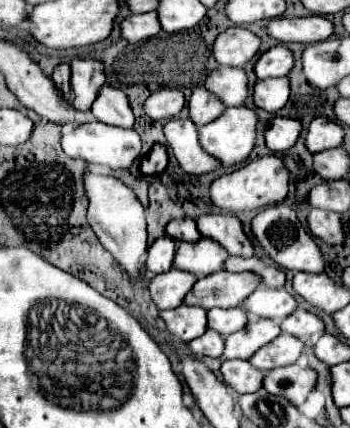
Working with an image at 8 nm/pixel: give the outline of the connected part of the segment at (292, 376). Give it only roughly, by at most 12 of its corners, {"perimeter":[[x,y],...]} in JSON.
{"perimeter":[[291,364],[265,372],[263,388],[305,402],[315,388],[311,368]]}

